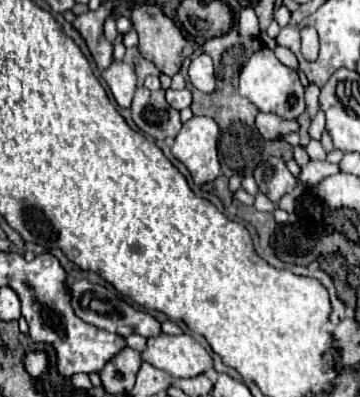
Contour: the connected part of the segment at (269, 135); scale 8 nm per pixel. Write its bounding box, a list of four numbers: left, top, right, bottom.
[256,114,300,140]

